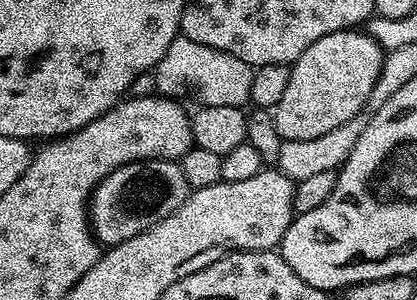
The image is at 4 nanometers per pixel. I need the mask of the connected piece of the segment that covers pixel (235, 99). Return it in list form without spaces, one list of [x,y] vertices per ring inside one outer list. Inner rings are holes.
[[[182,33],[165,49],[165,57],[153,68],[155,89],[163,97],[179,97],[183,90],[192,91],[204,107],[229,105],[243,107],[251,103],[251,77],[253,68],[245,61],[213,49],[209,45],[197,45]]]

